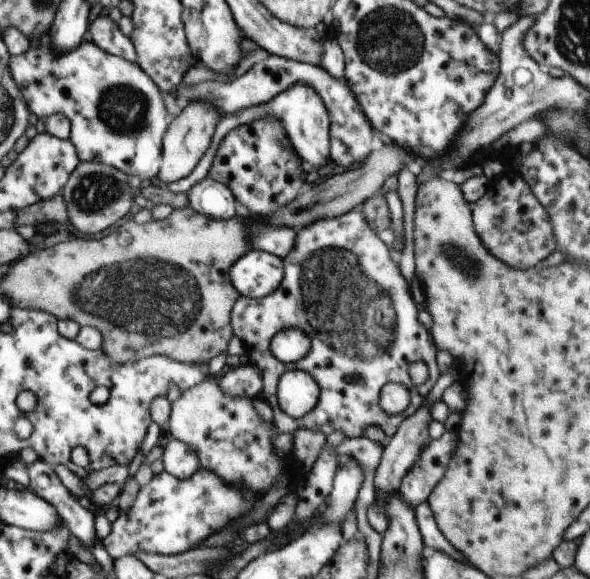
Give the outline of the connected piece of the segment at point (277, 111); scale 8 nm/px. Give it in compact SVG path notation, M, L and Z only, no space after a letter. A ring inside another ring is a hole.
M290 79L288 88L265 104L252 106L233 114L223 115L223 118L218 122L210 147L216 149L230 130L252 123L258 117L270 117L270 115L276 115L282 121L295 152L302 159L308 170L316 171L316 169L324 167L328 161L332 161L329 138L331 121L328 110L318 92L314 88L298 82L297 79Z

